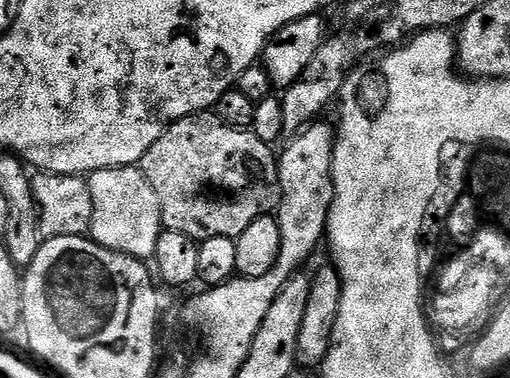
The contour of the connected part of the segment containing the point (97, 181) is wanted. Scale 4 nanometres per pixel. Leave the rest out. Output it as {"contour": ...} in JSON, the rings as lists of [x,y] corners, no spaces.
{"contour":[[[139,167],[98,170],[86,181],[93,202],[91,239],[111,252],[135,256],[138,260],[155,257],[162,231],[160,203],[158,194],[154,194],[154,186],[150,186]]]}

